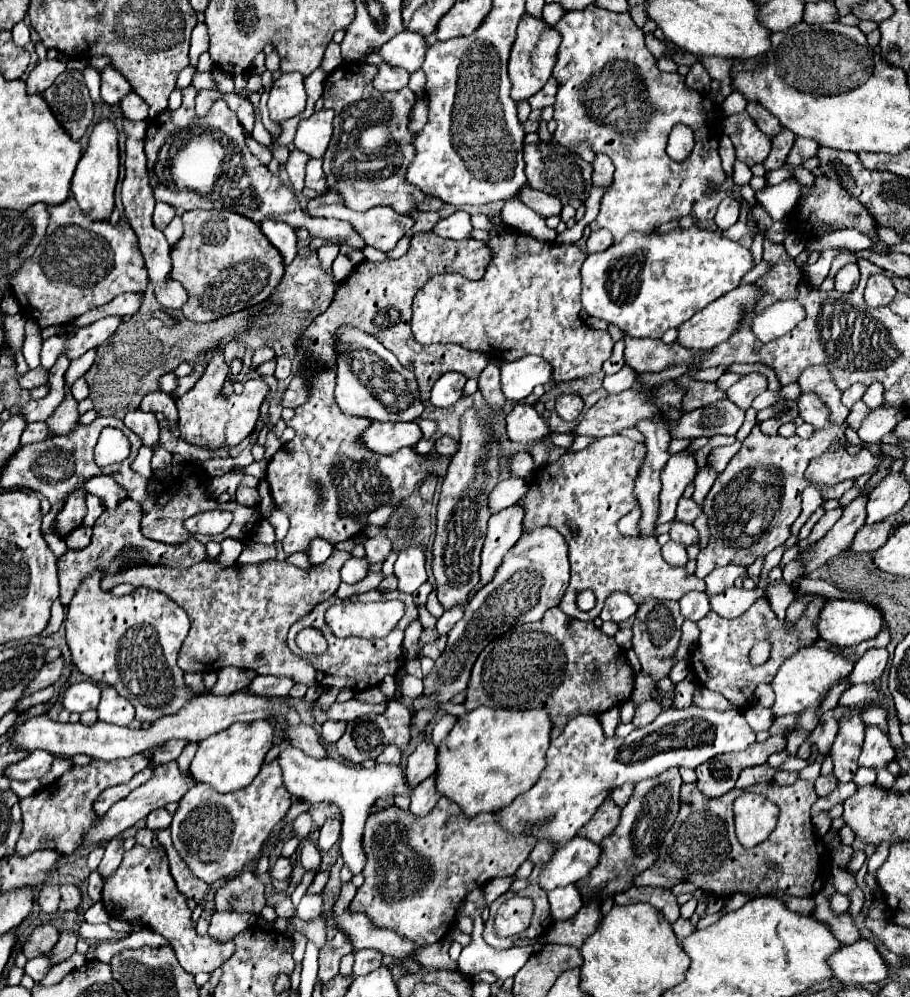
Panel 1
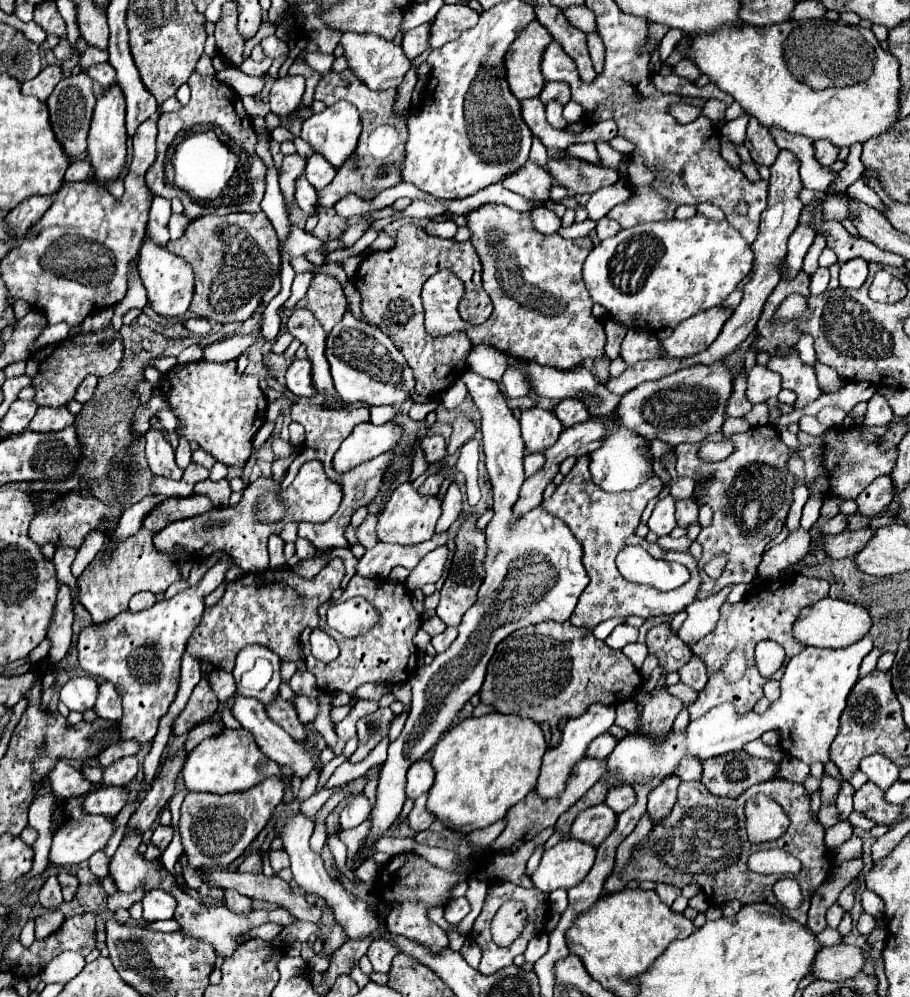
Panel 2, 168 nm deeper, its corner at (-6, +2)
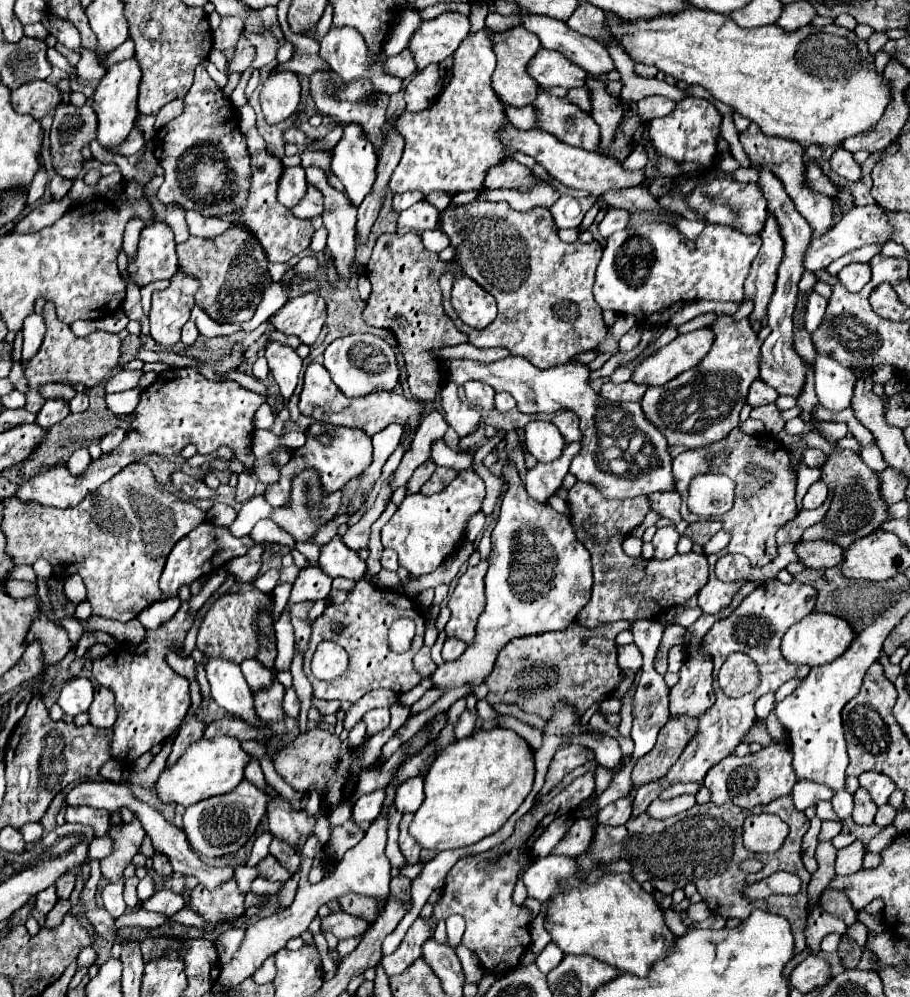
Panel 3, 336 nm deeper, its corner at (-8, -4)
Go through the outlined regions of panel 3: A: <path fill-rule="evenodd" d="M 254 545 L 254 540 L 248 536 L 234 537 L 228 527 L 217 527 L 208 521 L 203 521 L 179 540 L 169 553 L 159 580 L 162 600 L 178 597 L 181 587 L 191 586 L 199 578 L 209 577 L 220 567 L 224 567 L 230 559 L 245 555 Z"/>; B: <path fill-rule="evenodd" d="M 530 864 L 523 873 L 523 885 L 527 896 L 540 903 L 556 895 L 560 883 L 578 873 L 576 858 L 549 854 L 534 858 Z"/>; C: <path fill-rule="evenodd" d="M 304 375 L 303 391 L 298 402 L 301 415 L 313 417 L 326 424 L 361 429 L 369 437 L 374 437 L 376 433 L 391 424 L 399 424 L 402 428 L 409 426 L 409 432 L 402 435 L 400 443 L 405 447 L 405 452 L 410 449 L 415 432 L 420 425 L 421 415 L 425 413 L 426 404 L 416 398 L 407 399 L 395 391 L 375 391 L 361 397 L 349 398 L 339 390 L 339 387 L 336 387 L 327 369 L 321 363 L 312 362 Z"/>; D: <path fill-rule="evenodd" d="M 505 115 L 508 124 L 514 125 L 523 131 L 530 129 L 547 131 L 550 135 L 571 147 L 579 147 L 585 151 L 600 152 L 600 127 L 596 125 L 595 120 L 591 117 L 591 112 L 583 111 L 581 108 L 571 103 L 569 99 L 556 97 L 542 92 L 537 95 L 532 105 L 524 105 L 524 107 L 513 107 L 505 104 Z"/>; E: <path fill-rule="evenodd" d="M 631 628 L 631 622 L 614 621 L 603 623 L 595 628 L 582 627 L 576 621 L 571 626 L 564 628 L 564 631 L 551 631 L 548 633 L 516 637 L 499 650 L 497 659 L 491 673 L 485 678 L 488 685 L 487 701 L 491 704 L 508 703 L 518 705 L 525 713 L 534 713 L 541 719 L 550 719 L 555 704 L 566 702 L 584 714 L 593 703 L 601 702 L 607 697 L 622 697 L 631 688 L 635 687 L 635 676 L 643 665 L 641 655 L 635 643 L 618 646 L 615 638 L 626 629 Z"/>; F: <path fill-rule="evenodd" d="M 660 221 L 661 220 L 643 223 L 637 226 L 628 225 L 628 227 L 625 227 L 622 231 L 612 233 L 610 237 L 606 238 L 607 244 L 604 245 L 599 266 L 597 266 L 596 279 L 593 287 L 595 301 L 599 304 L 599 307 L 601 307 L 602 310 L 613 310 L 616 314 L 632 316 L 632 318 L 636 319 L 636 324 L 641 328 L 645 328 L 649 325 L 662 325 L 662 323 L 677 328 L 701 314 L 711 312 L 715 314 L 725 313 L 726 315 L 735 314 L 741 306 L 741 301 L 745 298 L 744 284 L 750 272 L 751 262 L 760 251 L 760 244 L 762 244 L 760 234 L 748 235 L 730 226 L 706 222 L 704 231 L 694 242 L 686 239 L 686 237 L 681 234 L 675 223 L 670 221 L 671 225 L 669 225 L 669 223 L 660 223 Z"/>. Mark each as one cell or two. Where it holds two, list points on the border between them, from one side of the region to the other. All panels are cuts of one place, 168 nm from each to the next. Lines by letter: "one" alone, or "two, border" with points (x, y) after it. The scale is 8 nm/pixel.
A: one
B: one
C: one
D: two, border (532, 103), (537, 113), (538, 127)
E: two, border (618, 646), (617, 663), (621, 671), (621, 680), (612, 691), (612, 695)
F: two, border (740, 304), (732, 300), (721, 301), (702, 298), (683, 305), (671, 315), (668, 323)

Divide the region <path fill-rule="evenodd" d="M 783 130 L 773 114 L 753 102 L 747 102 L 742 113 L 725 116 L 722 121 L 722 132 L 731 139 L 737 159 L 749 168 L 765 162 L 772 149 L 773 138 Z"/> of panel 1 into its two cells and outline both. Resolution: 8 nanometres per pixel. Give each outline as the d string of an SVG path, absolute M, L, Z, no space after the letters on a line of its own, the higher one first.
M747 102L746 111L753 118L760 131L763 131L764 135L767 135L767 138L773 140L774 137L782 134L784 130L783 126L765 107L753 102Z
M746 110L725 116L722 132L731 139L737 159L746 163L749 168L755 164L763 164L772 149L771 138L760 131Z

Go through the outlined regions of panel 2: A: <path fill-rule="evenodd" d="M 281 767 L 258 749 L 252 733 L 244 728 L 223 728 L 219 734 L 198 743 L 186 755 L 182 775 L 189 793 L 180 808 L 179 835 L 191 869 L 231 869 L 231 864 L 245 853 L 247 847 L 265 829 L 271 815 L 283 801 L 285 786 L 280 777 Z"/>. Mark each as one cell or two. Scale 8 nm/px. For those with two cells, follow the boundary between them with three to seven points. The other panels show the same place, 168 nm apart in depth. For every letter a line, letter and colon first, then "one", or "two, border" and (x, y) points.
A: two, border (279, 776), (273, 774), (265, 780), (260, 780), (256, 784), (236, 792), (189, 792)

